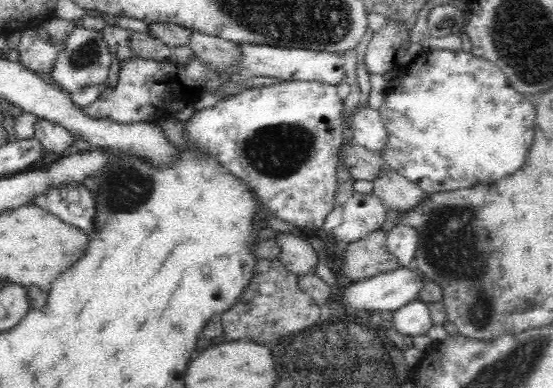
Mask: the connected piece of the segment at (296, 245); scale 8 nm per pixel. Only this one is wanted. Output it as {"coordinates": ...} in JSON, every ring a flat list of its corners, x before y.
{"coordinates":[[290,233,278,234,275,238,282,247,280,261,286,269,297,275,314,275,318,266,318,256,308,241]]}

